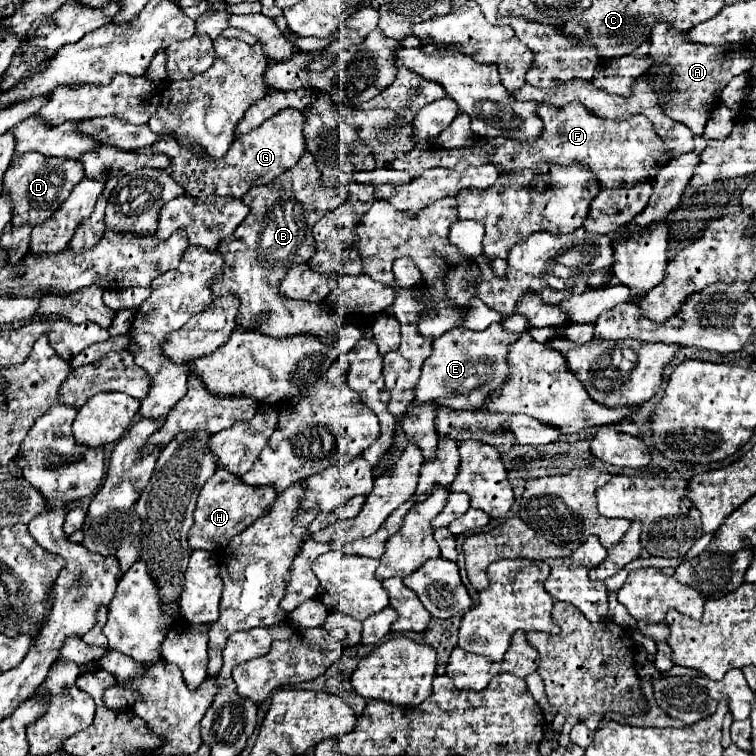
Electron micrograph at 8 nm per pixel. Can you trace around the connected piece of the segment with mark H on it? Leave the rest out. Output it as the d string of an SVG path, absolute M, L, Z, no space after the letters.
M217 468L215 474L205 482L199 492L197 510L195 510L195 524L189 530L189 546L191 550L203 548L209 552L223 550L231 538L251 526L257 518L265 516L269 508L275 504L277 492L273 488L249 488L239 476L231 476L227 468Z

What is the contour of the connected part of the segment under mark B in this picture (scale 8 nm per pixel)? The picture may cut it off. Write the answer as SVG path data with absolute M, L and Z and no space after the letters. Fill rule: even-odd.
M305 152L299 162L289 168L285 174L281 174L277 180L265 186L253 186L245 196L243 202L249 206L249 216L237 226L237 232L229 236L229 240L221 240L219 250L223 254L225 266L223 266L223 280L219 284L213 284L211 290L215 296L223 294L235 294L241 300L237 322L243 328L255 328L263 334L281 338L291 334L317 334L323 340L335 338L341 324L359 324L365 338L355 346L355 350L367 348L373 344L371 328L368 316L354 316L354 319L345 320L345 316L327 314L327 310L319 304L301 302L301 300L289 300L281 296L279 284L287 276L289 268L301 262L307 262L313 252L317 252L315 240L313 240L313 224L325 216L325 212L331 212L337 208L337 186L325 188L321 184L321 172L317 168L317 162L313 160L313 154ZM259 312L271 312L269 320L255 326L255 318Z

